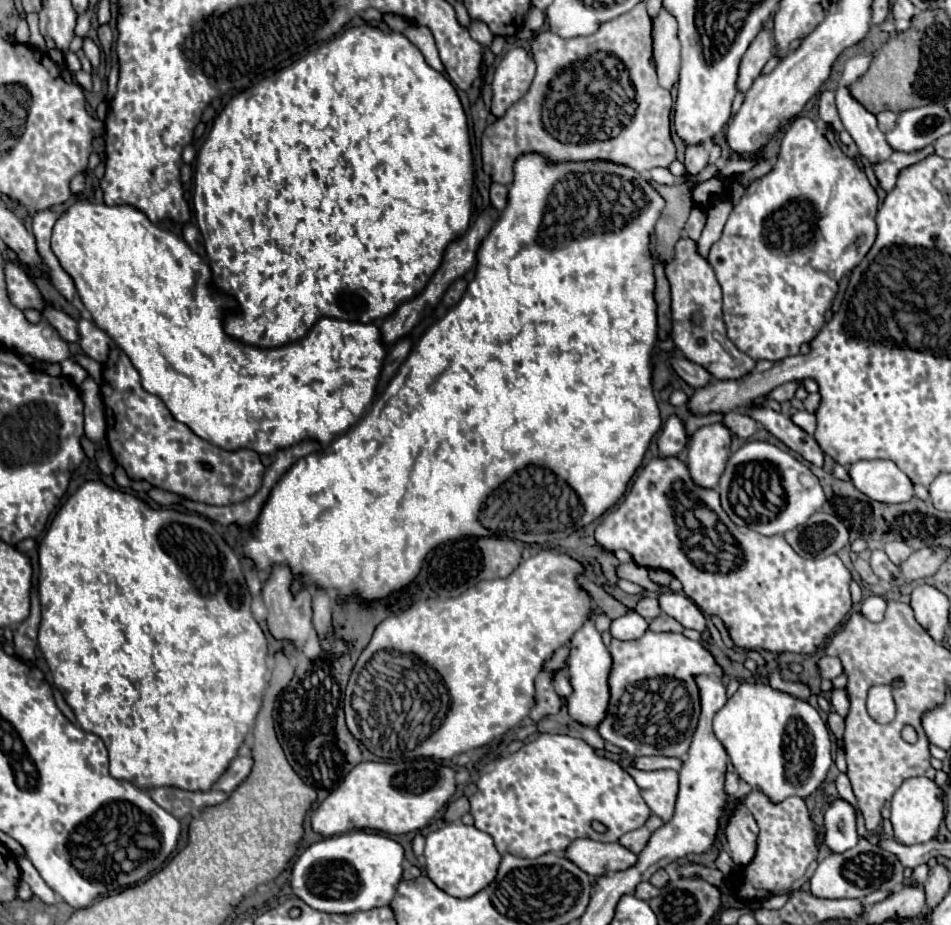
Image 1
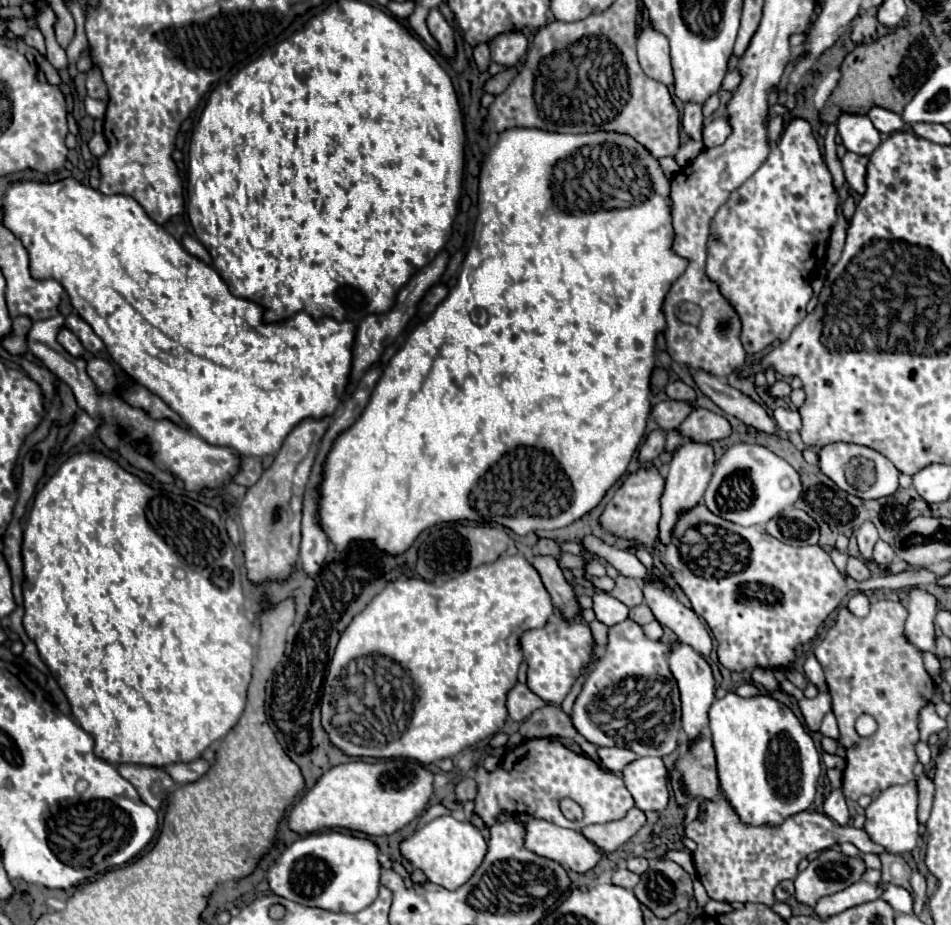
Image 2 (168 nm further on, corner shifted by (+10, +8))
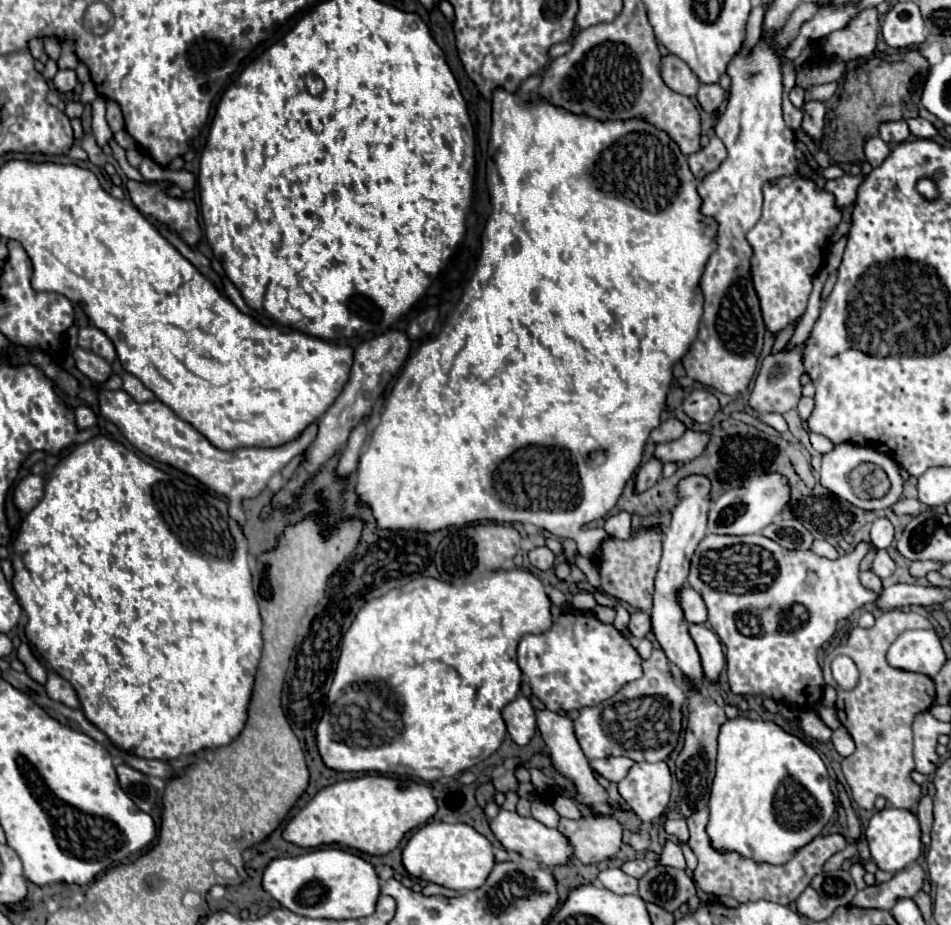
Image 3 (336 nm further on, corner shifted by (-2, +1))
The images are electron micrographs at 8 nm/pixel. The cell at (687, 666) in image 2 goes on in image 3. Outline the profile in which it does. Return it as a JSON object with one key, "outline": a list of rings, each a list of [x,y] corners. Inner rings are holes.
{"outline":[[[702,475],[686,477],[680,481],[678,493],[680,493],[680,501],[674,507],[672,523],[664,535],[664,553],[662,553],[660,567],[656,573],[654,601],[652,601],[650,617],[652,617],[652,633],[656,635],[666,657],[692,681],[692,687],[700,687],[702,663],[700,663],[698,649],[696,649],[696,645],[688,633],[688,621],[686,621],[682,607],[678,603],[678,595],[680,595],[680,589],[686,585],[686,577],[688,577],[688,569],[690,569],[690,557],[692,557],[694,549],[698,547],[698,543],[706,535],[706,515],[708,515],[708,507],[710,507],[710,499],[708,499],[710,481]]]}

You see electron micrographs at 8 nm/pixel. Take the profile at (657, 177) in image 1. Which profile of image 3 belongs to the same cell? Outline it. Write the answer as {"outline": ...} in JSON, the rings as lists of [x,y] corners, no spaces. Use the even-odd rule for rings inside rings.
{"outline":[[[714,135],[710,137],[710,145],[692,153],[688,157],[688,165],[690,165],[690,171],[694,173],[694,177],[698,181],[702,181],[702,177],[706,177],[708,173],[716,171],[718,165],[726,159],[726,147],[724,143]]]}

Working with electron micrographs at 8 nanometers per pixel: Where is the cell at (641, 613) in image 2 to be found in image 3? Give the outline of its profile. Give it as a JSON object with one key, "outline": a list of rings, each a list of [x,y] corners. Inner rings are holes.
{"outline":[[[632,611],[630,613],[630,623],[628,623],[628,631],[634,635],[634,637],[644,637],[646,633],[650,633],[650,613],[646,611]]]}

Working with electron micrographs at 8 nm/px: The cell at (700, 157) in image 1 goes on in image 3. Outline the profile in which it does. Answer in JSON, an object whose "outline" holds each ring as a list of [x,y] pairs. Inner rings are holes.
{"outline":[[[716,83],[716,85],[700,85],[700,89],[698,89],[698,101],[700,101],[700,105],[704,107],[704,111],[708,111],[708,113],[714,113],[718,107],[720,107],[720,103],[724,101],[724,97],[726,97],[726,91]]]}

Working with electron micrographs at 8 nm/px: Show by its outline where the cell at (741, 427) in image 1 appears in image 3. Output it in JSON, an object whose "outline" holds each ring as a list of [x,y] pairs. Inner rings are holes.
{"outline":[[[686,431],[680,439],[670,441],[670,443],[662,443],[656,445],[654,455],[660,463],[688,463],[694,457],[698,457],[700,453],[704,453],[708,445],[708,435],[706,433],[696,433],[696,431]]]}

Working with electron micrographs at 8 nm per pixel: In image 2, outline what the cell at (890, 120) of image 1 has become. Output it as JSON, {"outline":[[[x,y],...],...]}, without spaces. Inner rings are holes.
{"outline":[[[878,106],[870,108],[868,118],[870,118],[872,124],[876,126],[876,130],[882,132],[882,134],[892,134],[892,132],[898,132],[898,130],[904,128],[902,118],[900,118],[896,112],[886,110],[886,108],[878,108]]]}

